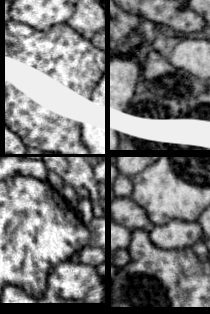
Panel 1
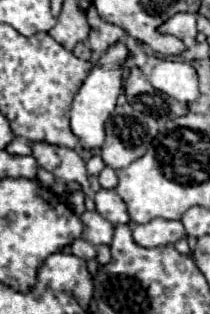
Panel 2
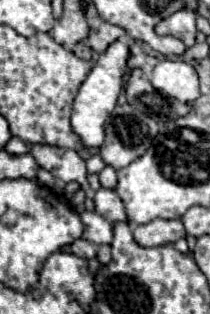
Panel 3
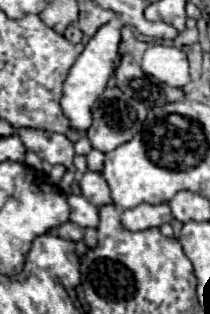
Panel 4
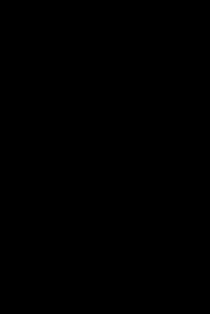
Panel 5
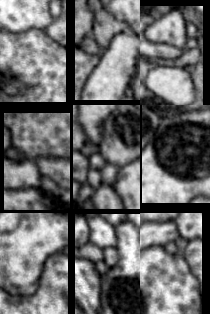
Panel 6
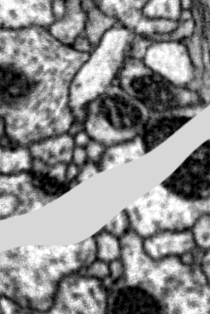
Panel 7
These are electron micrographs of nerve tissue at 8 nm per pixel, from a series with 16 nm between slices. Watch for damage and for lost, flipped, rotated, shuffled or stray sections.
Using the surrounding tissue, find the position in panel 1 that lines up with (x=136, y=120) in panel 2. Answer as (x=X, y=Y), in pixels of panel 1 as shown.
(x=157, y=104)

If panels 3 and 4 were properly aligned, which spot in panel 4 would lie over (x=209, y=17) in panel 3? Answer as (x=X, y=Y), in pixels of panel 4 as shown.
(x=200, y=3)

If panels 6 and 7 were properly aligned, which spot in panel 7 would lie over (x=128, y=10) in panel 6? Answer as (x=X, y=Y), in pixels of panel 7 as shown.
(x=117, y=5)

